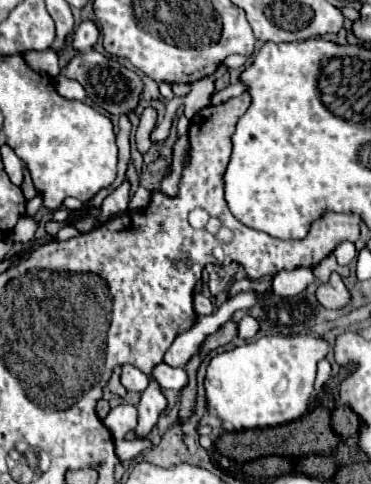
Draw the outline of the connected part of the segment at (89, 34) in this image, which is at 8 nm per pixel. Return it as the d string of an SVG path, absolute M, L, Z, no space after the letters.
M85 19L73 33L73 47L77 51L89 51L97 43L97 39L99 39L99 27L93 21Z

